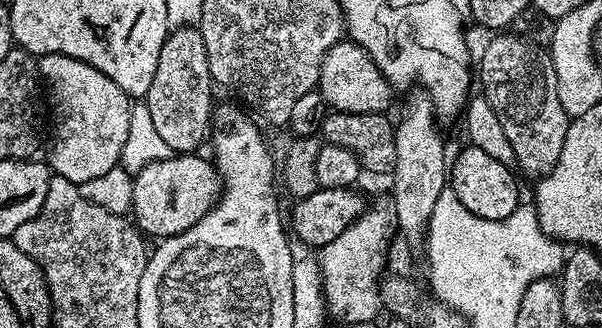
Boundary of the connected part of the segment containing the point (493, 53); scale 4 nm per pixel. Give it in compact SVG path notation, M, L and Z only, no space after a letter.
M500 32L488 42L484 55L478 58L478 82L484 85L483 97L494 108L502 128L506 132L506 140L510 140L510 148L515 165L528 174L543 176L550 173L558 164L562 150L566 144L566 132L570 121L566 108L562 108L562 100L558 98L558 76L554 72L551 53L537 42L521 38L515 32Z

